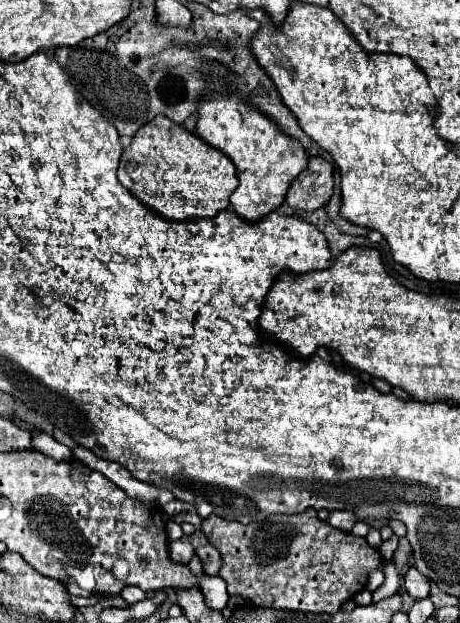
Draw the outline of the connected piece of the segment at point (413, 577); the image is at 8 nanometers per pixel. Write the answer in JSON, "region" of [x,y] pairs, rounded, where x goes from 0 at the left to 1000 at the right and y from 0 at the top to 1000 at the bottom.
{"region":[[[889,910],[889,917],[876,923],[876,945],[898,961],[920,961],[933,955],[933,933],[902,910]]]}

